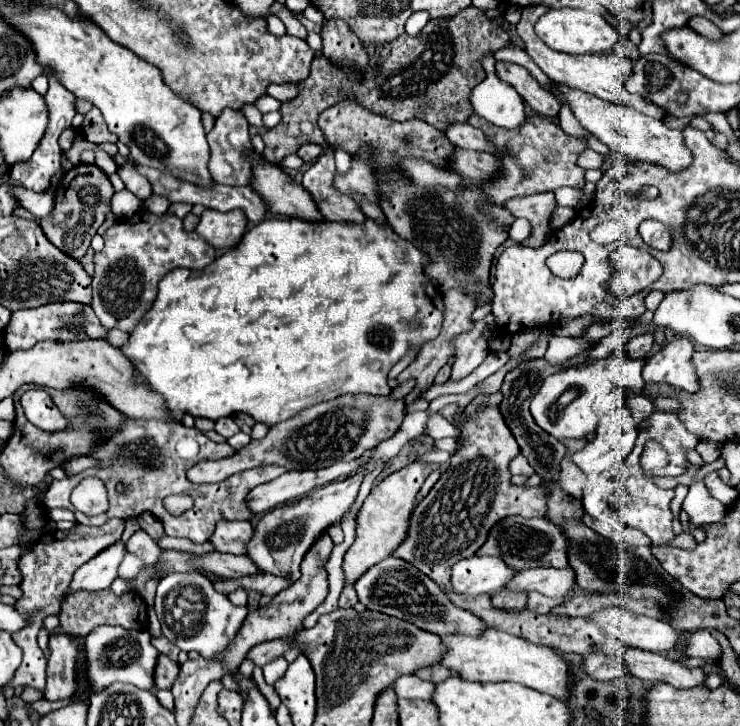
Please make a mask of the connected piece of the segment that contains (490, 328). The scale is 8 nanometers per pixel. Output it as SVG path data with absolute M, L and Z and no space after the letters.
M489 314L479 322L475 322L469 332L463 332L453 338L453 346L455 346L455 352L453 352L455 362L451 372L453 380L469 376L485 360L485 356L489 354L487 340L495 330L497 330L495 316Z

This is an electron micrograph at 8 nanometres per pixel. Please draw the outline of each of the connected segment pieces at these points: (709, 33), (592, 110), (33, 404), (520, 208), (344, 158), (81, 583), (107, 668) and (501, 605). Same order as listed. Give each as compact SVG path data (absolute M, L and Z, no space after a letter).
M695 18L693 22L689 22L689 28L707 40L721 40L723 38L723 32L719 32L709 20L703 20L703 18Z
M555 86L557 100L565 102L575 118L581 122L583 128L587 128L591 134L595 134L605 146L609 146L613 152L625 154L631 160L649 160L659 166L665 166L667 170L683 170L687 164L691 164L691 152L683 144L683 134L679 130L667 128L661 120L649 118L645 114L639 114L631 108L611 104L607 100L599 100L597 96L591 96L587 92L579 92L569 86Z
M29 390L29 394L23 396L23 410L27 420L41 430L53 432L67 428L67 420L51 404L51 398L45 390Z
M553 192L533 194L525 198L513 198L503 204L515 218L527 218L533 226L531 236L523 242L529 248L541 248L549 236L549 214L555 208Z
M341 148L335 150L335 162L337 162L337 172L345 174L351 168L351 156L347 152L341 152Z
M119 542L119 544L113 544L111 548L107 548L107 552L101 552L99 556L95 556L95 560L77 568L65 596L71 592L77 592L77 590L97 592L97 590L109 588L111 580L117 578L117 568L119 568L123 556L125 556L125 546L123 546L123 542Z
M99 626L85 636L87 678L93 684L91 692L99 692L113 682L127 682L143 690L153 690L153 670L159 652L151 646L151 636L145 630L123 630L119 626Z
M497 592L491 598L493 608L499 610L507 610L507 612L521 612L527 608L527 594L519 594L519 592Z

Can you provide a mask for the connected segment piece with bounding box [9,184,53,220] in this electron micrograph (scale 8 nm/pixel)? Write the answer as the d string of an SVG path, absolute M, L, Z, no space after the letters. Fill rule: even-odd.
M15 184L9 190L11 190L13 198L19 202L19 206L25 208L27 212L31 212L37 220L47 216L53 208L53 194L39 194L39 192L33 192L33 190L15 186Z

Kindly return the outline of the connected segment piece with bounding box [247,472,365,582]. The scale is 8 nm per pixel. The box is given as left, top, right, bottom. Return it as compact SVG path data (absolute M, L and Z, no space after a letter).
M357 472L355 476L347 476L347 480L335 480L327 486L313 490L299 502L285 504L285 506L279 506L275 510L267 512L255 526L255 536L249 544L247 554L255 560L255 564L263 572L283 576L283 578L297 582L301 576L299 564L301 564L303 556L309 552L309 548L315 544L315 540L319 540L327 532L329 526L341 524L343 516L347 512L351 512L363 478L365 478L365 474Z

